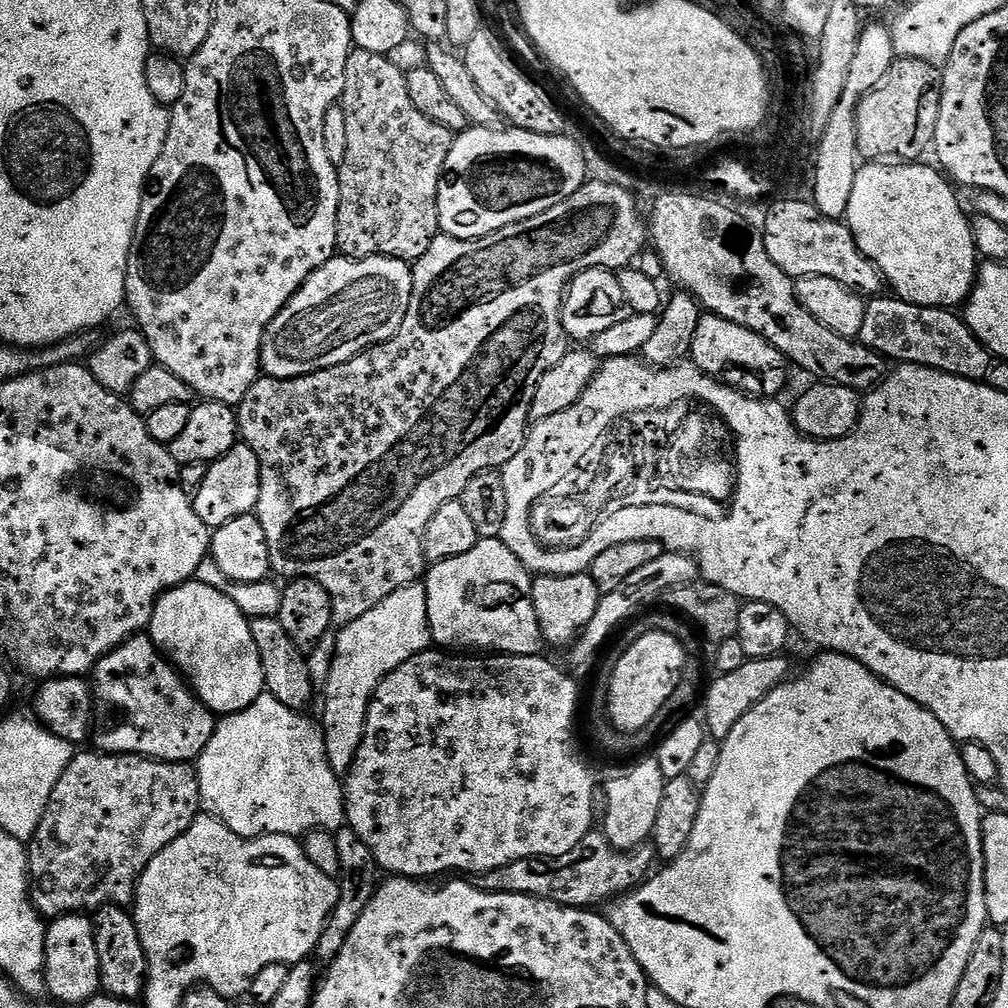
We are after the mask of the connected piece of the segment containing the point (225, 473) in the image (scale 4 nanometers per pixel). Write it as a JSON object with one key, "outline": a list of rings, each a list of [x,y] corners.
{"outline":[[[238,442],[222,458],[207,465],[203,472],[204,477],[192,496],[192,508],[207,528],[215,530],[230,522],[230,518],[255,513],[260,493],[260,467],[258,454],[254,454],[248,444]]]}

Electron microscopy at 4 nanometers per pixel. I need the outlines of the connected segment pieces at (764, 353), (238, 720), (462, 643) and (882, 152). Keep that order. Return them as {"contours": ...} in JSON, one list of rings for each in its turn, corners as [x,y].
{"contours":[[[[711,314],[701,315],[698,330],[694,330],[690,360],[729,389],[757,398],[779,397],[790,369],[789,361],[773,344],[766,342],[762,334],[754,334],[754,330],[746,330],[746,326],[738,326],[738,322]]],[[[265,694],[250,702],[246,710],[217,719],[214,734],[210,742],[206,742],[206,750],[202,750],[194,767],[200,783],[201,805],[230,830],[234,830],[234,834],[246,840],[259,836],[303,838],[309,832],[323,830],[335,834],[339,828],[345,827],[345,785],[326,758],[323,727],[304,715],[308,714],[282,706],[278,698]]],[[[499,538],[481,539],[474,550],[469,550],[467,554],[458,554],[458,558],[431,565],[427,569],[423,586],[433,641],[444,650],[487,650],[492,654],[510,656],[541,655],[545,642],[538,626],[538,614],[534,614],[532,582],[533,577],[526,566],[514,558],[513,552]]],[[[897,58],[892,64],[891,70],[886,74],[884,83],[878,85],[870,94],[866,94],[860,100],[860,105],[856,111],[856,134],[858,150],[860,151],[859,159],[864,162],[916,162],[921,159],[920,156],[924,151],[932,148],[932,139],[934,138],[934,130],[938,130],[938,110],[942,110],[942,82],[944,77],[941,69],[935,64],[926,62],[925,60],[906,60]]]]}

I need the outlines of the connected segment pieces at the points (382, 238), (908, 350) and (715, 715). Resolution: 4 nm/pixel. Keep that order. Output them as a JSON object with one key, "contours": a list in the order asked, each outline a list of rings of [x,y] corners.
{"contours":[[[[356,48],[349,52],[346,62],[346,86],[342,97],[342,107],[346,114],[346,158],[338,165],[340,173],[340,201],[338,202],[338,222],[336,223],[336,250],[341,257],[349,260],[365,260],[371,256],[389,256],[395,260],[415,262],[430,250],[430,242],[441,235],[438,222],[438,186],[446,166],[446,154],[450,154],[450,146],[454,133],[446,130],[446,126],[438,126],[438,122],[430,122],[422,110],[417,110],[414,102],[410,102],[410,94],[406,91],[406,74],[394,66],[388,57],[370,54],[366,50]]],[[[877,295],[869,299],[864,305],[864,317],[862,318],[862,330],[860,331],[859,343],[865,344],[870,350],[877,352],[888,362],[899,362],[900,364],[917,364],[934,370],[942,370],[946,374],[954,374],[958,378],[967,380],[978,380],[981,382],[989,379],[992,372],[994,357],[988,348],[969,330],[967,324],[953,309],[931,308],[930,306],[918,306],[895,295]]],[[[781,654],[770,658],[749,659],[741,668],[734,670],[731,674],[717,675],[716,681],[709,688],[707,685],[702,696],[702,704],[704,700],[702,723],[711,739],[723,742],[730,734],[730,730],[734,730],[734,726],[738,726],[738,718],[742,718],[742,714],[746,714],[758,702],[765,700],[770,694],[770,690],[774,690],[789,679],[786,657],[787,655]]]]}

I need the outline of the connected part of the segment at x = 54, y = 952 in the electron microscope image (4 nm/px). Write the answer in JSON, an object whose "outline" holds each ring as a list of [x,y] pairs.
{"outline":[[[71,912],[69,916],[57,916],[47,925],[44,934],[44,987],[60,1004],[83,1006],[90,997],[101,991],[98,946],[94,946],[92,916]]]}

